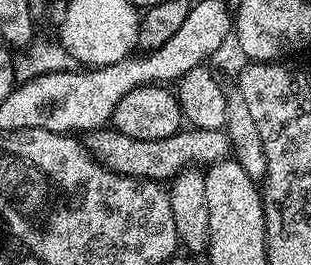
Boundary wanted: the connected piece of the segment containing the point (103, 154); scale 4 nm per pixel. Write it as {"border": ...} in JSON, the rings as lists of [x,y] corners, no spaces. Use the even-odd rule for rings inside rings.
{"border":[[[105,126],[89,131],[83,137],[82,143],[103,168],[123,176],[157,182],[171,182],[179,172],[185,171],[189,166],[207,166],[227,160],[232,150],[227,135],[221,129],[206,130],[191,126],[161,140],[130,138],[111,126]]]}

